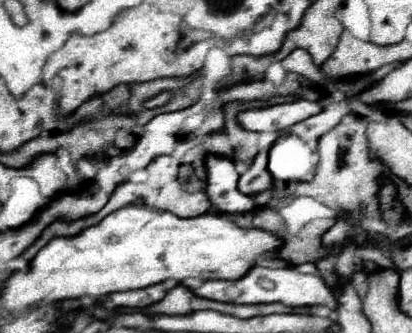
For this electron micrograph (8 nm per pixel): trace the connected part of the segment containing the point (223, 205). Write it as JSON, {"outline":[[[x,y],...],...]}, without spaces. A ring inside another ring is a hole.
{"outline":[[[207,155],[205,165],[207,169],[205,191],[209,195],[211,204],[221,213],[243,215],[257,207],[255,195],[243,195],[237,189],[239,181],[237,161],[219,155]]]}

